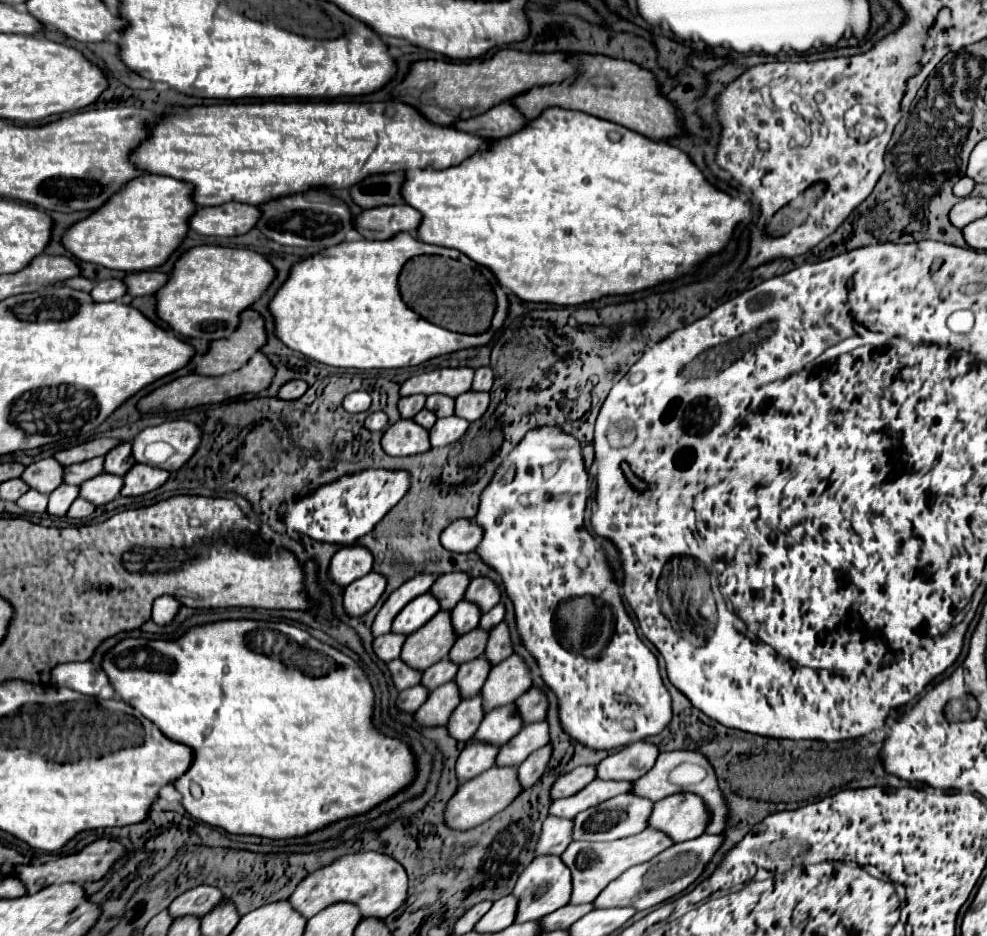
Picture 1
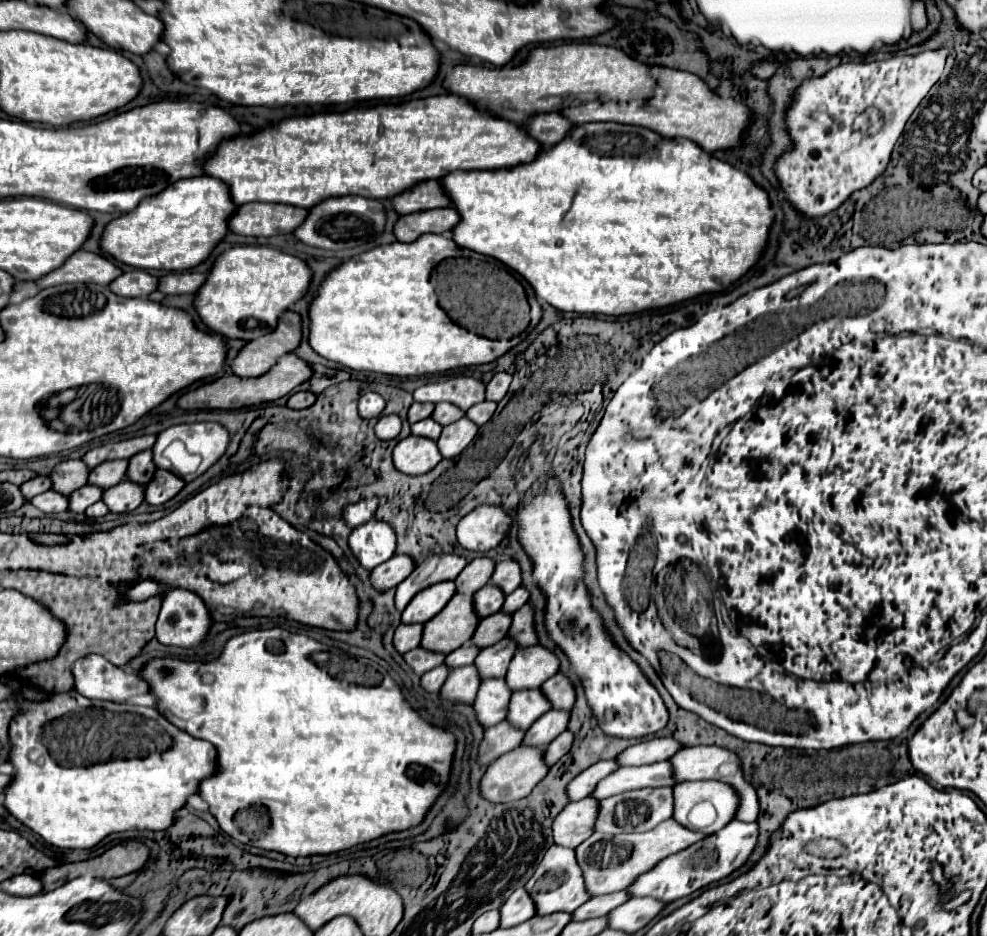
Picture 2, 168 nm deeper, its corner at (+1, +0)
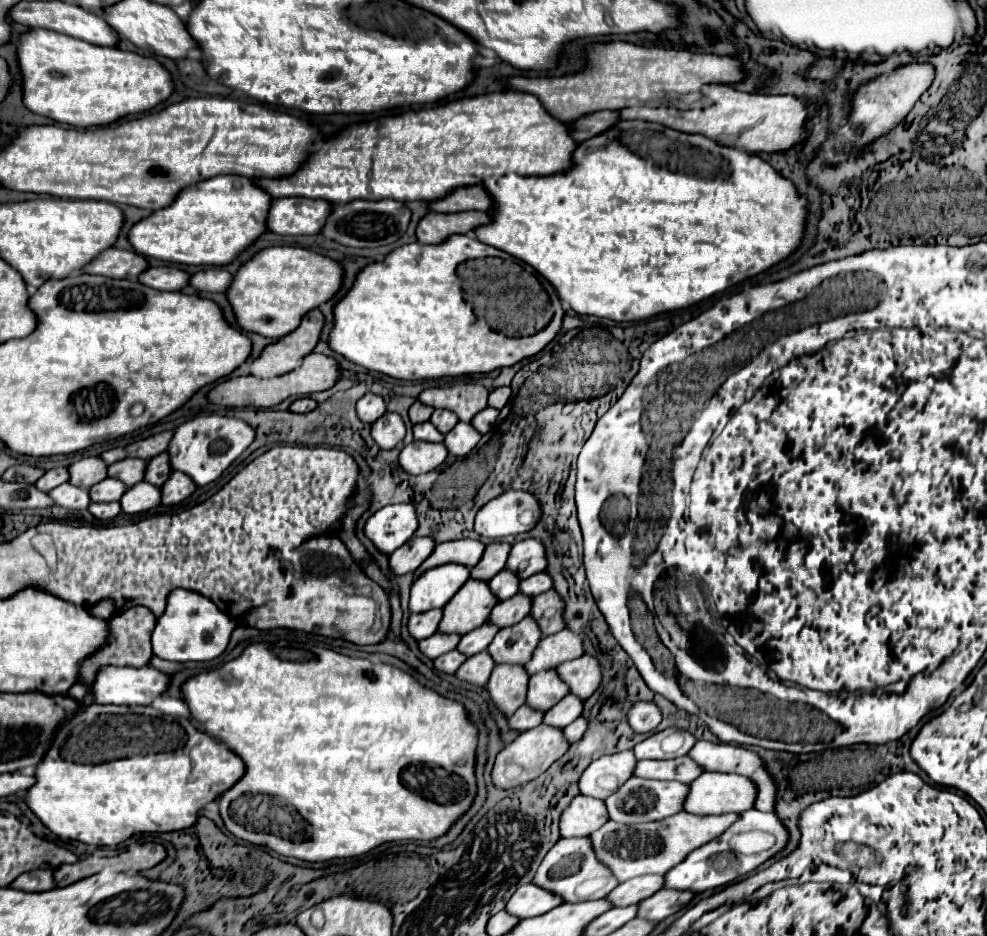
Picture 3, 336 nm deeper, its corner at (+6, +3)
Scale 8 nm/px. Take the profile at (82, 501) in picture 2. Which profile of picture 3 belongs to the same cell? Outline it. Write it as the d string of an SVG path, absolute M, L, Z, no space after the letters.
M106 478L90 488L90 498L92 502L114 502L122 498L122 492L126 492L126 488L128 488L126 484L114 478Z

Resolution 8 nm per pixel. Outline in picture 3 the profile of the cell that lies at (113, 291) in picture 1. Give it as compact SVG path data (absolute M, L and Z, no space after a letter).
M156 266L142 272L140 282L156 290L184 290L190 286L190 274L172 266Z

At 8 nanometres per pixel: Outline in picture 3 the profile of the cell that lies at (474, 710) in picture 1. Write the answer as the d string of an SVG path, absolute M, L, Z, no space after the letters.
M498 664L488 680L488 692L498 708L512 716L522 704L526 704L528 672L518 664Z

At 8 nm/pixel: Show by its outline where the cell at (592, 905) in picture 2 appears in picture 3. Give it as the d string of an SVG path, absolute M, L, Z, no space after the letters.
M640 876L632 878L628 882L622 882L616 890L612 890L606 898L616 906L630 906L646 900L646 896L652 896L654 892L664 888L662 876Z

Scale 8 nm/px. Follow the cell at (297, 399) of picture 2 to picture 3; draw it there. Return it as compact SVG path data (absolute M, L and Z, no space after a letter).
M298 398L296 402L292 402L292 406L290 406L290 412L300 412L300 414L304 414L304 412L310 412L310 410L314 410L318 404L312 400L312 398Z

